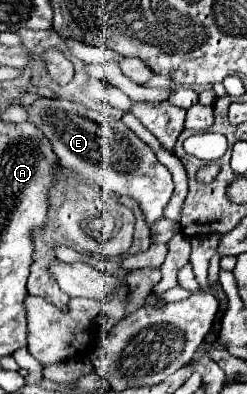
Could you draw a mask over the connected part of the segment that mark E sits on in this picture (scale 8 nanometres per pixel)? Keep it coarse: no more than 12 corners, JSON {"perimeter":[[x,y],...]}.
{"perimeter":[[63,98],[29,122],[65,168],[141,204],[149,226],[169,170],[119,118]]}

